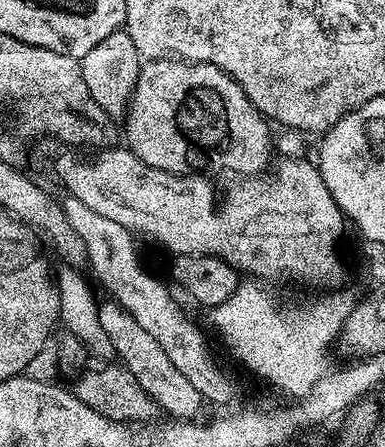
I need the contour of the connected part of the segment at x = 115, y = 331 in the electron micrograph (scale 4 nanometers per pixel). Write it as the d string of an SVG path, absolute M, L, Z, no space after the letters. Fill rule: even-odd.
M118 303L110 304L99 305L100 323L111 341L114 352L122 358L120 359L122 364L139 381L139 385L151 396L162 412L167 411L175 415L178 420L198 420L197 417L205 406L203 396L177 370L169 355L161 351L161 343L157 343L157 339L153 339L153 335L149 335L149 331L145 331L141 323L133 319L133 315L124 312L122 305Z

